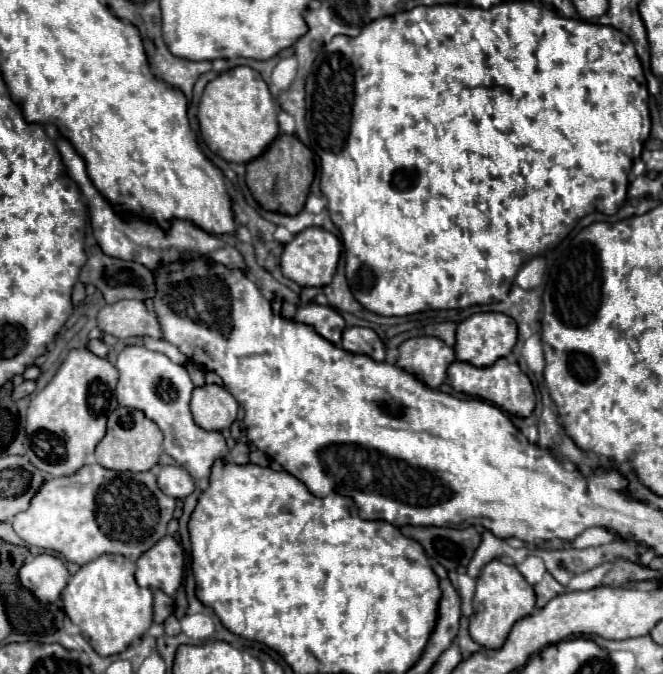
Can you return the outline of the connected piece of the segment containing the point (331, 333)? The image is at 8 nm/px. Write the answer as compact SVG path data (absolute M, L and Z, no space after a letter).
M316 303L302 305L302 307L298 307L298 311L292 319L296 323L304 323L304 325L314 327L314 331L318 335L322 335L324 339L328 339L330 343L334 343L334 345L340 343L340 337L344 331L344 319L332 307L322 307Z

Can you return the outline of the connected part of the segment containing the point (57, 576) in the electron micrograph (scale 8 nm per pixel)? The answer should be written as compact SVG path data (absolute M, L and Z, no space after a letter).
M48 553L36 555L20 567L20 583L30 589L42 603L52 603L60 597L68 583L68 569L64 563Z

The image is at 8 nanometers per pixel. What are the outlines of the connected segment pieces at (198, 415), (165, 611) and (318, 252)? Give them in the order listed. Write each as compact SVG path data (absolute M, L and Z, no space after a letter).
M202 385L196 387L192 393L192 403L190 403L194 421L208 431L222 431L230 427L236 421L236 411L238 403L220 385Z
M154 591L154 623L164 623L168 615L174 611L174 601L164 591Z
M308 227L298 235L294 235L294 239L288 245L284 245L280 267L284 277L298 283L300 287L324 287L332 281L332 275L340 259L340 251L342 251L342 243L334 233L322 227Z

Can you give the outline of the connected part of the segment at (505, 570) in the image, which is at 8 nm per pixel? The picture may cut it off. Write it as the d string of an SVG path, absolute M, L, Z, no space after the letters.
M500 559L490 561L478 575L478 585L474 595L474 613L470 617L472 639L486 649L502 647L512 625L518 619L530 615L534 611L534 603L536 603L536 597L534 597L532 585L524 579L524 575L514 565L506 565Z

